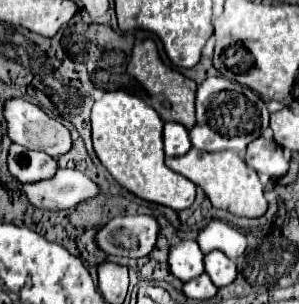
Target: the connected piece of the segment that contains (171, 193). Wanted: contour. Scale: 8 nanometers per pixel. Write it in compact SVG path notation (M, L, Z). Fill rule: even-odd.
M108 91L92 107L92 141L94 151L110 175L140 199L172 207L188 209L196 197L196 185L164 165L160 115L140 97L126 91Z

